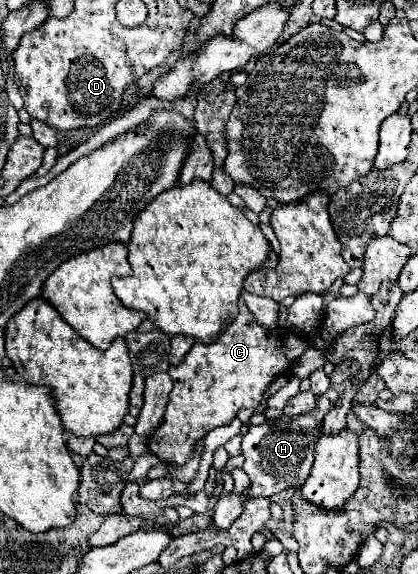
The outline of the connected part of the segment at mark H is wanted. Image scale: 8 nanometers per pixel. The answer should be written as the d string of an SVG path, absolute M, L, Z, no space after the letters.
M329 389L325 395L316 397L315 411L301 417L281 417L275 421L265 421L263 425L251 425L243 435L243 457L245 471L251 479L249 493L251 497L275 495L287 487L305 483L313 465L313 449L323 417L333 409L339 393Z

